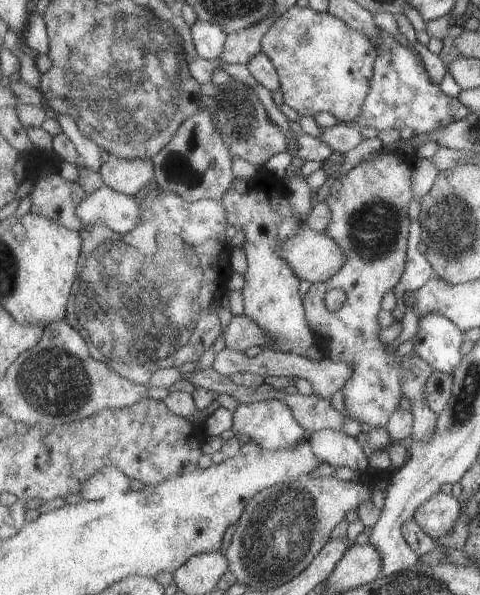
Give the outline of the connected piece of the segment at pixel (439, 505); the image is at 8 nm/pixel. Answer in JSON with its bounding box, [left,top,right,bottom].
[415,492,464,539]

